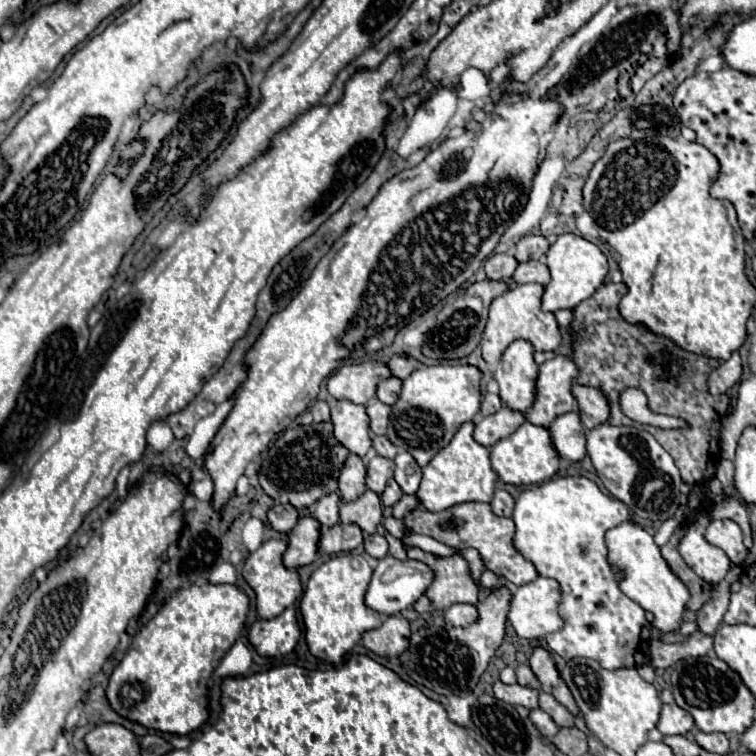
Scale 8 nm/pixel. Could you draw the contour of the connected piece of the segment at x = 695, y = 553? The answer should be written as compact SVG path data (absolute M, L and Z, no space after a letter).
M697 516L689 528L687 534L681 538L677 550L681 554L681 558L685 560L685 564L705 582L709 584L719 584L725 574L731 568L729 558L723 554L723 550L711 546L709 542L705 542L703 532L709 524L707 516Z

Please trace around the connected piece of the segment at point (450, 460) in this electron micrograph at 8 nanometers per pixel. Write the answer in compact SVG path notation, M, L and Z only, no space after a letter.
M465 422L457 430L453 440L443 450L439 450L435 458L423 468L423 478L417 490L417 498L427 510L439 512L463 502L491 502L497 474L493 474L491 470L489 450L485 446L479 446L471 436L473 426L475 426L473 422Z

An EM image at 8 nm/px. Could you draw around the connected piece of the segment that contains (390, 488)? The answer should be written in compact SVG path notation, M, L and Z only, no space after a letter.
M389 478L389 480L387 480L387 486L385 486L383 494L381 494L381 502L383 502L383 506L393 506L401 496L403 496L401 488L397 486L397 482L395 482L393 478Z

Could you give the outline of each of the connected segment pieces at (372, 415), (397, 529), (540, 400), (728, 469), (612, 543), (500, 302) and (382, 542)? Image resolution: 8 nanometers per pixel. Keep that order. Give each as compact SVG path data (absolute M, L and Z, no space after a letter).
M373 398L367 406L367 416L369 416L369 428L373 434L385 434L387 430L387 414L389 414L389 406L385 406L383 402L379 402L377 398Z
M393 516L385 518L385 520L383 520L383 526L385 526L385 530L387 530L391 536L395 536L395 538L403 538L403 534L405 534L403 522L397 520L397 518L393 518Z
M555 356L539 366L535 384L535 400L525 412L527 422L549 428L549 424L567 412L575 410L575 398L571 396L571 384L577 376L577 368L571 358Z
M721 460L719 468L717 468L717 478L721 480L725 492L727 492L731 498L737 498L735 486L733 486L733 462L731 462L731 460Z
M629 520L617 524L615 528L607 530L605 534L607 544L607 562L621 572L619 588L623 594L627 594L631 600L635 600L643 610L649 610L655 614L653 626L657 626L663 632L673 632L681 624L681 616L685 612L685 602L689 598L685 584L669 570L667 562L659 554L659 546L653 542L653 536L647 534L639 524L633 524Z
M519 284L513 286L511 290L507 290L505 294L497 296L491 302L489 308L489 320L483 332L483 360L493 366L499 362L501 354L505 352L505 348L515 342L515 340L527 340L533 344L535 350L555 350L561 342L561 332L557 326L557 320L553 314L549 312L541 312L541 296L543 296L543 286L539 284Z
M367 534L365 540L363 540L363 550L365 550L365 554L369 554L373 558L383 558L387 554L387 540L385 540L385 536Z

